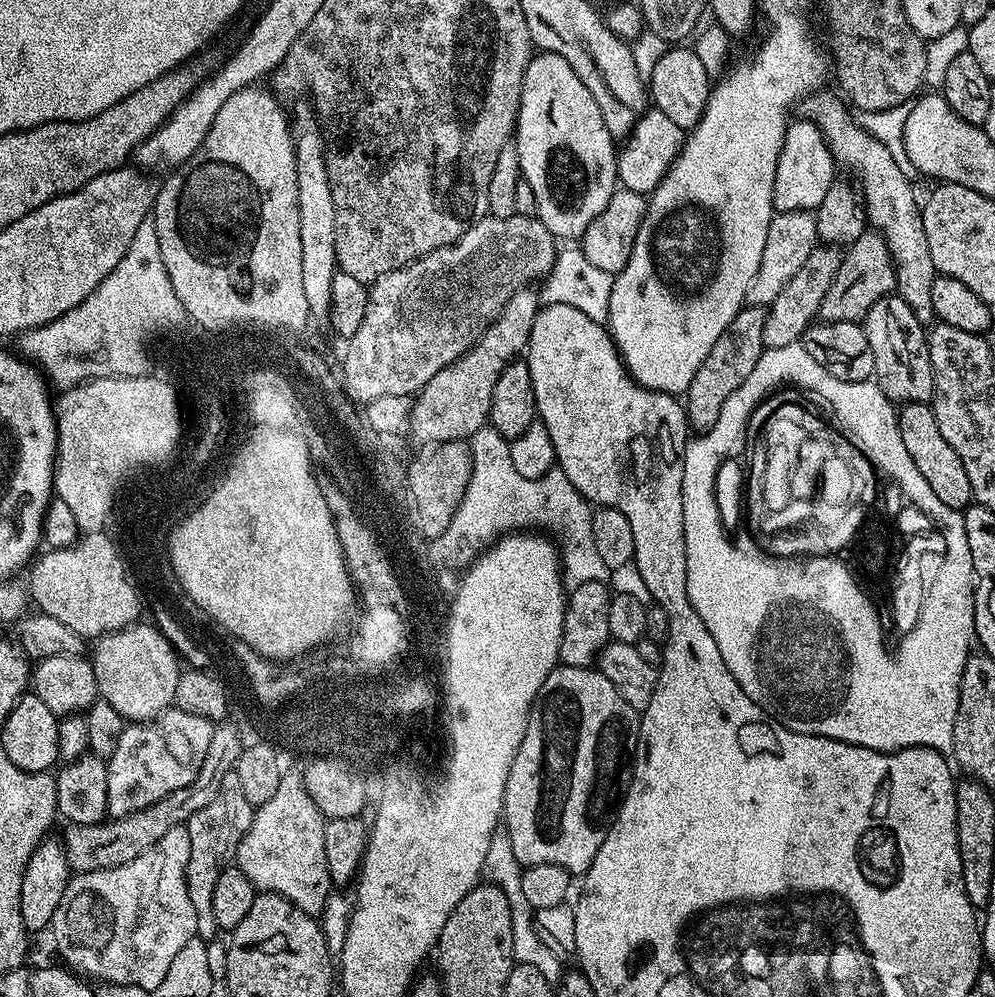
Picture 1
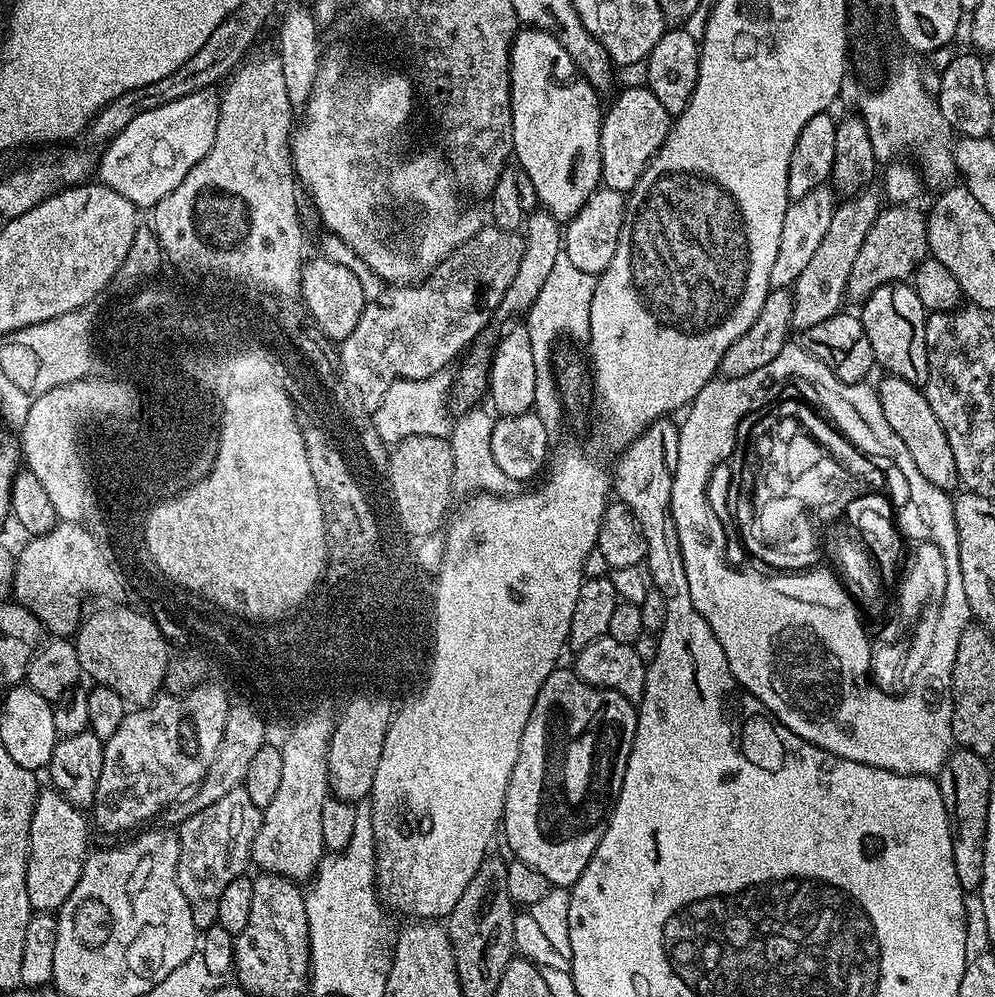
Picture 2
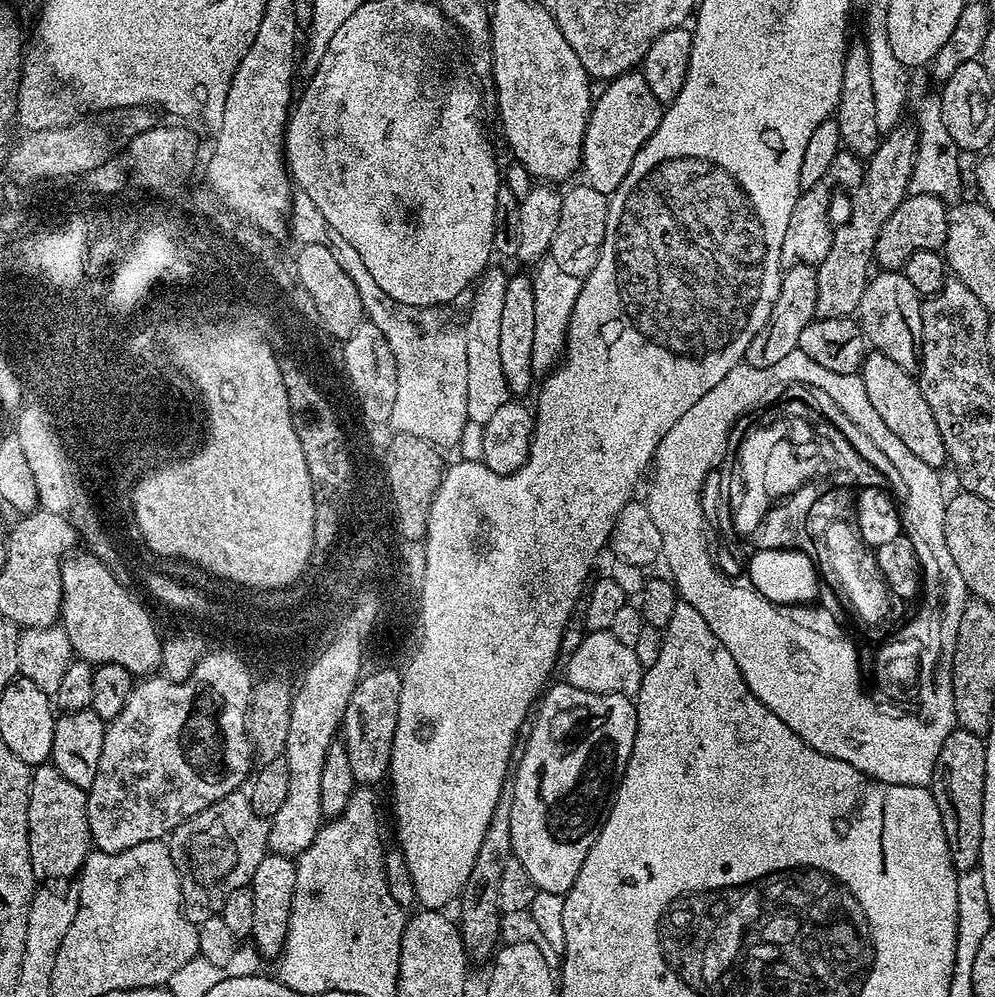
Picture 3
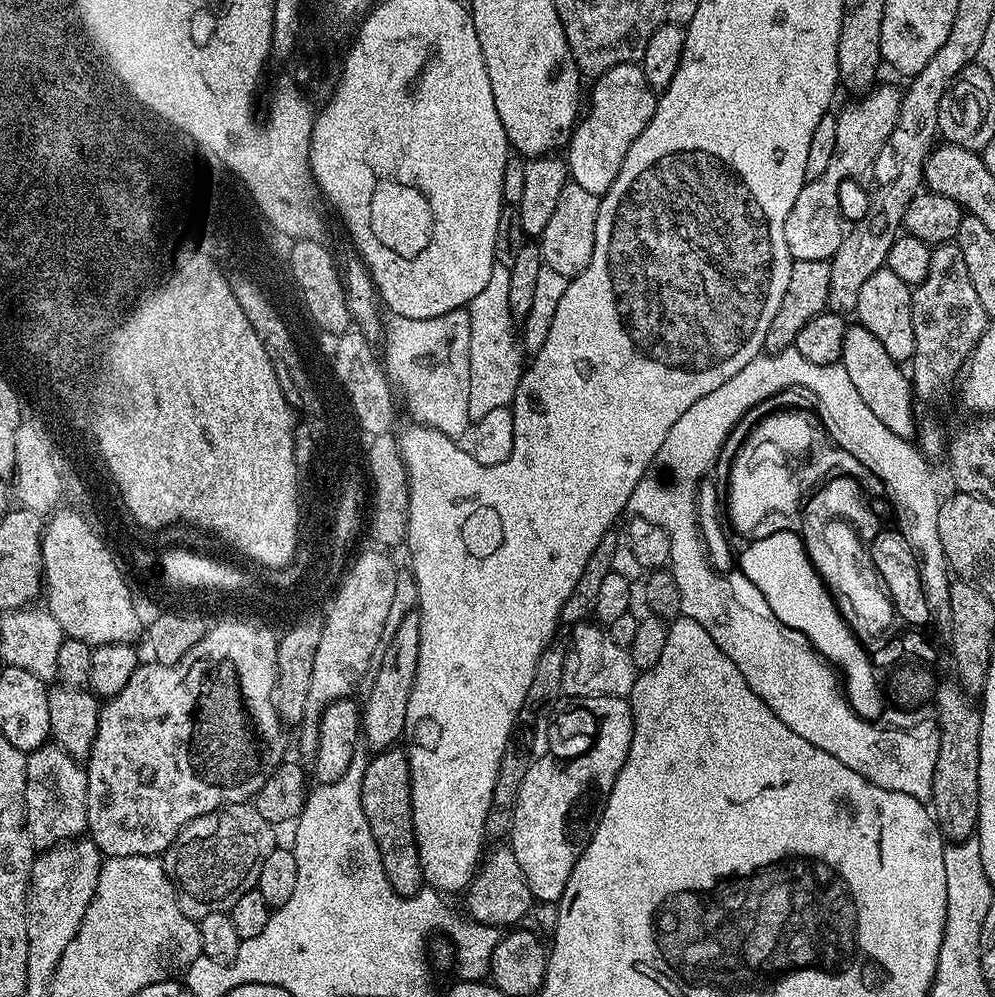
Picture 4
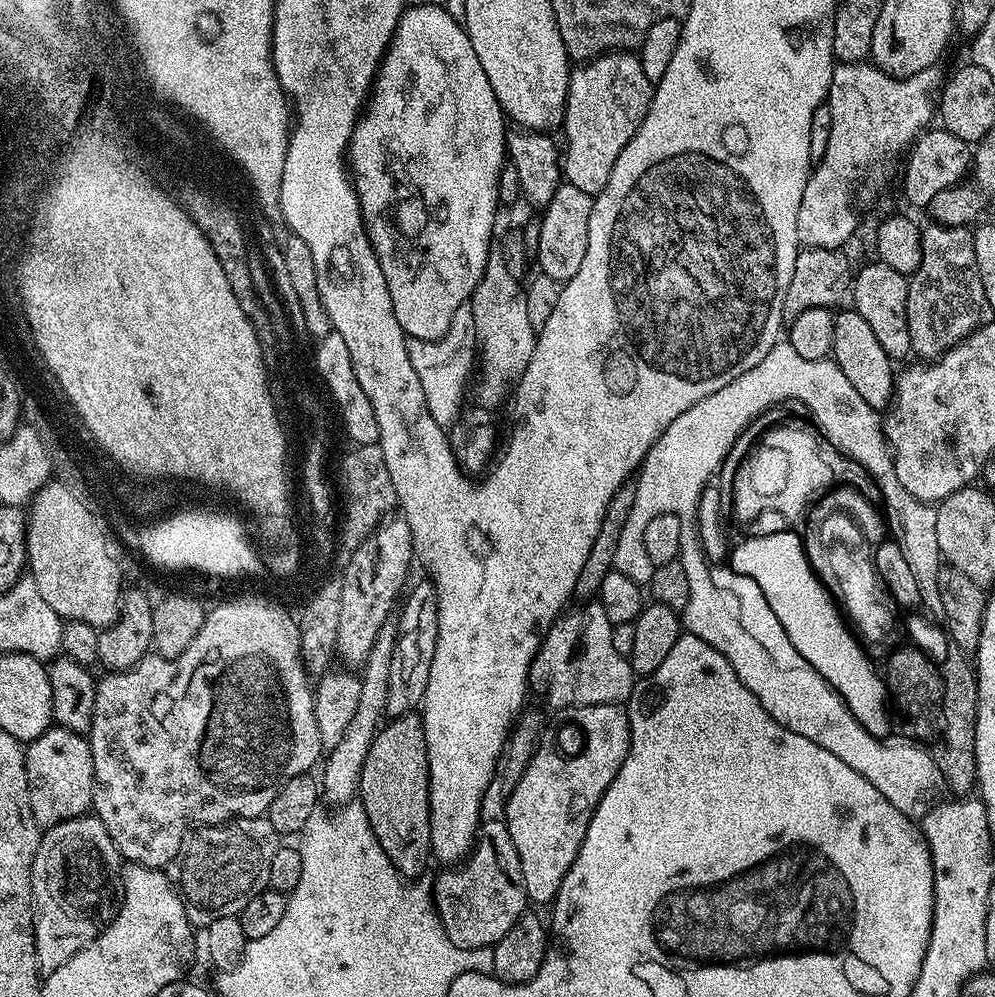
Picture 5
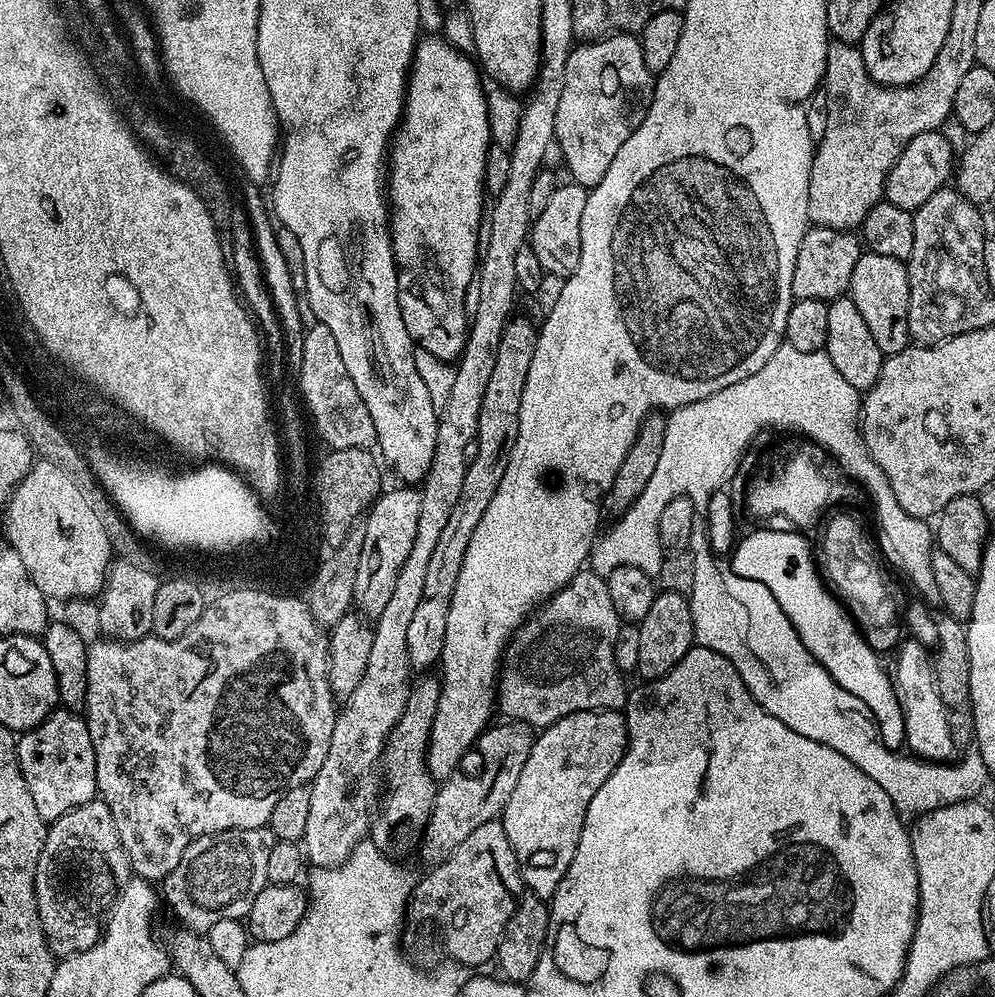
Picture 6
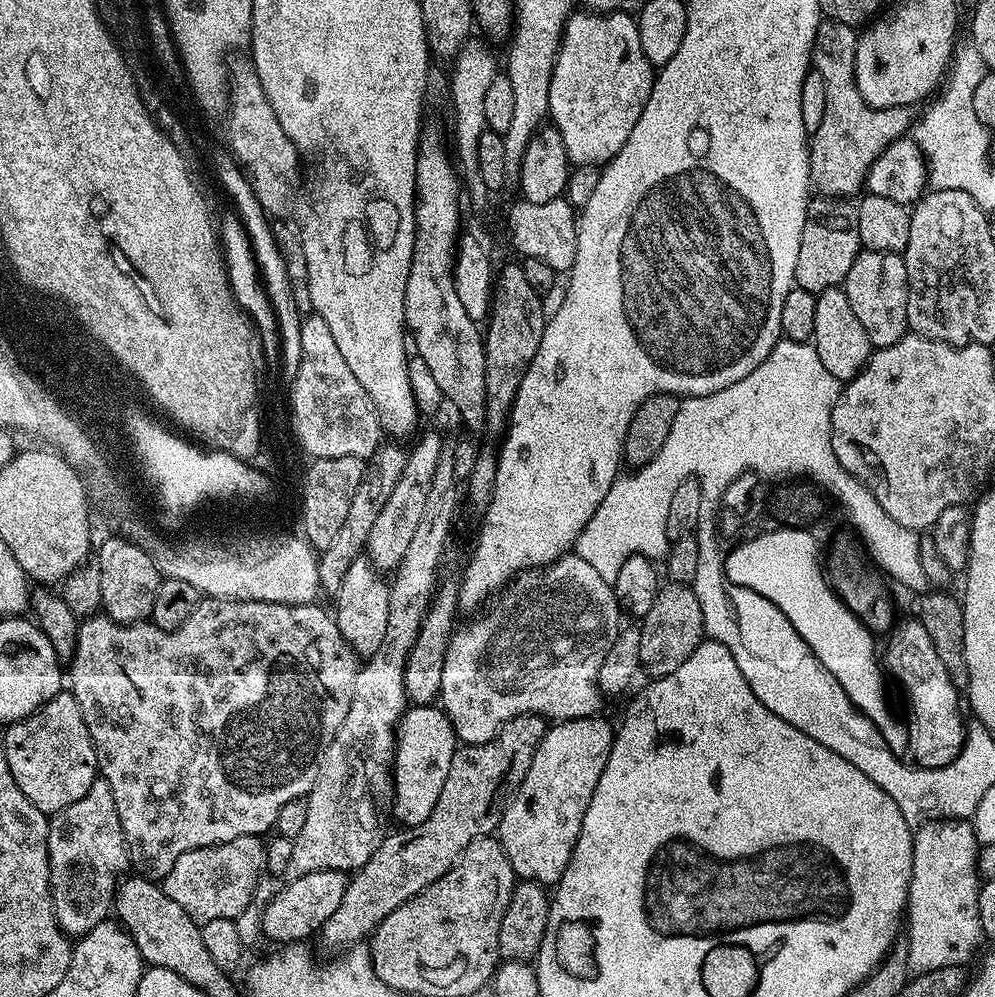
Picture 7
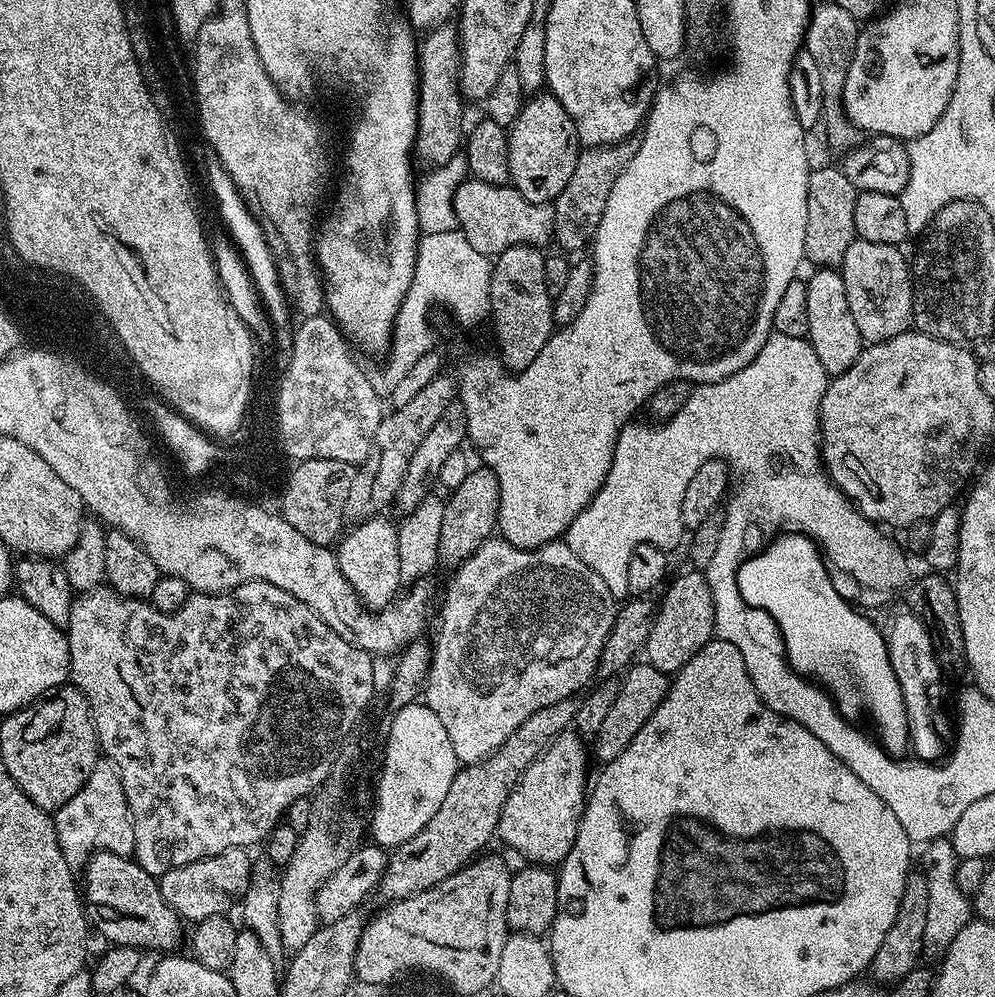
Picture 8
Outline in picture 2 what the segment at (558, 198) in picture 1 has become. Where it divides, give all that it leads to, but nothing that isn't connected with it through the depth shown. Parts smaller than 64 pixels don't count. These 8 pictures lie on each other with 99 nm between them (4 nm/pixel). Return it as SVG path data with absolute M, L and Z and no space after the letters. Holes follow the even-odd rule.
M521 27L512 39L510 54L510 90L512 91L512 151L517 165L534 182L543 211L567 222L582 210L582 206L601 187L600 121L601 97L580 73L566 50L541 28Z

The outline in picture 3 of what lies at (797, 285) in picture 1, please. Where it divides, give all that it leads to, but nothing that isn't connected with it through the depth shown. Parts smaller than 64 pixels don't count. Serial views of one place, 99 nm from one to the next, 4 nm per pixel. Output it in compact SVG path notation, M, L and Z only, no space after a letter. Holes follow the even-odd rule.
M901 122L881 139L874 154L867 157L862 182L851 193L852 209L848 212L848 221L835 225L830 254L826 254L824 261L816 268L817 317L842 318L852 316L859 309L874 268L874 242L878 242L878 230L882 230L886 218L890 218L904 197L909 195L908 183L914 170L918 142L919 134L915 127Z

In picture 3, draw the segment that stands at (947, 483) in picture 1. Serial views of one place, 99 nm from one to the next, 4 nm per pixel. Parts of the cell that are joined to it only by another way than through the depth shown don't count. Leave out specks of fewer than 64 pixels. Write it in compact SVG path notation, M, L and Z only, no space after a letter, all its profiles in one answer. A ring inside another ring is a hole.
M875 350L869 351L864 364L859 370L862 382L866 386L866 398L874 405L874 411L882 417L882 422L895 436L902 441L902 446L910 450L926 466L937 470L949 463L946 442L942 442L942 434L938 431L938 422L934 422L934 414L930 414L930 406L920 389L919 379L913 373L902 370L898 362L886 358L886 354Z

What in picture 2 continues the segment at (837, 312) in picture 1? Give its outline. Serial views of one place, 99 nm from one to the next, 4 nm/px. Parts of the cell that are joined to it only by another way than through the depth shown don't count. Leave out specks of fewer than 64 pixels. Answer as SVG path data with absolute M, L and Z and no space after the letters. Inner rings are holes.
M895 204L881 207L878 218L874 218L874 226L870 226L870 234L862 241L862 250L858 250L858 259L850 270L850 282L848 283L849 301L863 302L878 290L878 286L904 282L911 277L912 271L919 266L929 255L928 250L928 222L923 211L919 212L916 206Z

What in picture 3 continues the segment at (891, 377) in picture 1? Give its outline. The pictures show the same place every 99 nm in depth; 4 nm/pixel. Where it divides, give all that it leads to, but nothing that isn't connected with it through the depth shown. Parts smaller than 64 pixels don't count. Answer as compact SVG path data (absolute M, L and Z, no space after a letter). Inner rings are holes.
M880 270L869 279L858 309L858 323L864 339L875 351L898 362L902 370L915 373L920 367L922 342L921 296L900 270Z

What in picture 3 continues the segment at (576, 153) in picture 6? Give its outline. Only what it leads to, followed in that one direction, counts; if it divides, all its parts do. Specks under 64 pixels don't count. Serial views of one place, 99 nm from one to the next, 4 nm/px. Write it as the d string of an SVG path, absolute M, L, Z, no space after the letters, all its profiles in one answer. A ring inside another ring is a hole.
M633 70L618 78L607 81L595 97L592 112L584 135L584 155L582 157L583 179L598 194L611 197L618 190L622 178L630 170L638 150L658 130L664 117L665 105L654 98L654 90L646 86L643 71Z

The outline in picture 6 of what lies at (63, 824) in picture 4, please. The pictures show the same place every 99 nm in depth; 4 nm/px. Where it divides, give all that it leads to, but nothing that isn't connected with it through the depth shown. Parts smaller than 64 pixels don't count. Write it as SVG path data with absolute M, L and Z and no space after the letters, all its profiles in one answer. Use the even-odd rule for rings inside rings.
M56 710L37 728L29 728L16 741L16 757L26 778L30 798L45 822L62 818L70 810L97 799L96 755L87 719L72 710Z

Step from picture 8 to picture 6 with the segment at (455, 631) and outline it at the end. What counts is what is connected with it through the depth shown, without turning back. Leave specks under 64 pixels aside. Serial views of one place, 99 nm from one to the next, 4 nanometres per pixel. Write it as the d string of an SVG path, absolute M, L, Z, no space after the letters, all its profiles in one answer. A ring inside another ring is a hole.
M581 570L512 633L498 672L499 711L501 708L508 720L520 720L532 725L533 729L543 730L555 720L575 712L623 709L626 703L625 677L614 662L614 638L618 638L621 623L614 604L610 602L607 579L591 570Z

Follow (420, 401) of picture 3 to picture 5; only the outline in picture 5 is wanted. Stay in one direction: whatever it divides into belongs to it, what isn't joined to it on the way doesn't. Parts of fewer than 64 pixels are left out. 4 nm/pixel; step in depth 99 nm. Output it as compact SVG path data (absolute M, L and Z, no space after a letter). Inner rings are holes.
M470 303L458 306L454 318L450 322L450 330L446 330L443 340L408 340L410 366L414 366L414 374L418 374L418 382L422 386L422 394L426 394L426 406L441 426L449 426L460 416L460 407L464 404L464 387L468 384L468 375L472 372L472 364L477 363L478 347L474 326L474 310Z

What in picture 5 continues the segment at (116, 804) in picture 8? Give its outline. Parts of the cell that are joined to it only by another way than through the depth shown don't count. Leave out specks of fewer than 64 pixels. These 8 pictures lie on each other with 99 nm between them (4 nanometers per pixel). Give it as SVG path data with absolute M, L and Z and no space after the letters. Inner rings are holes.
M95 814L70 818L41 835L32 867L32 925L41 977L66 966L78 950L96 939L96 907L104 896L104 887L115 876L117 879L121 868L120 851Z

